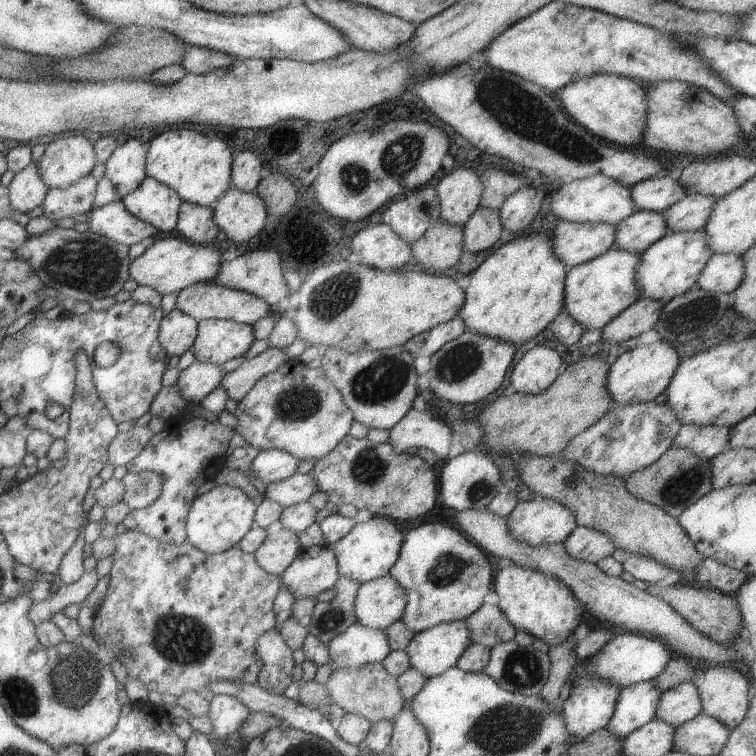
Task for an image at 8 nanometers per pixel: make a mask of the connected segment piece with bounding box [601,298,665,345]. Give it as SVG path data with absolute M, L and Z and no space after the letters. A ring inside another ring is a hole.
M639 298L601 328L602 341L614 345L655 328L664 304L662 301Z

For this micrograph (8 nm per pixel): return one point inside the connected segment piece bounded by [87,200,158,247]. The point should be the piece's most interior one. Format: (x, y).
(112, 220)

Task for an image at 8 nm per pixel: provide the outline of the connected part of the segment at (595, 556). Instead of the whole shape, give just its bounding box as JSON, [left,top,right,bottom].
[564,525,616,564]

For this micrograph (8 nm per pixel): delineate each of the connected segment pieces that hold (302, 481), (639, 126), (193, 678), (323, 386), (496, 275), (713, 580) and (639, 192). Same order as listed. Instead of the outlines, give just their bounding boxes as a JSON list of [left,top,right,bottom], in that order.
[[265,473,317,507],[560,74,647,146],[93,530,281,697],[234,359,355,461],[457,228,568,348],[702,557,749,595],[630,175,687,212]]

